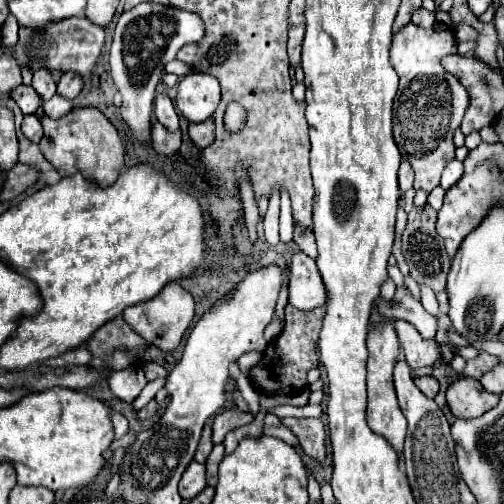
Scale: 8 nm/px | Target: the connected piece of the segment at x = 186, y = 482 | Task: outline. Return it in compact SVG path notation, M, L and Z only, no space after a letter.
M192 462L186 468L186 472L184 472L182 480L180 480L180 486L178 486L180 496L184 500L192 500L202 488L206 488L206 470L204 470L204 464Z

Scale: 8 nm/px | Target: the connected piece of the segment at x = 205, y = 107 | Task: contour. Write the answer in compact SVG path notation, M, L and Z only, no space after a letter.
M190 72L178 84L176 106L190 122L208 120L220 102L220 84L214 76L202 72Z

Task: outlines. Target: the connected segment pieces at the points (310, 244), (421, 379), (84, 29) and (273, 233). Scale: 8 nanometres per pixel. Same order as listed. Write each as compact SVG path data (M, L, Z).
M296 224L296 228L294 228L294 244L304 252L304 254L308 254L312 260L316 260L316 242L314 242L314 234L312 234L312 230L306 230L306 228L302 228L302 226L298 226Z
M418 376L418 378L414 378L414 384L428 398L434 398L438 394L438 380L434 376Z
M66 18L58 24L46 24L44 28L26 28L20 26L20 38L14 46L14 58L24 68L28 66L32 72L38 68L48 68L50 72L76 72L80 76L88 76L100 56L104 46L104 28L92 24L88 18Z
M274 192L270 198L268 212L264 216L264 238L270 246L276 246L280 242L280 238L278 238L278 214L280 214L280 198L278 198L278 192Z

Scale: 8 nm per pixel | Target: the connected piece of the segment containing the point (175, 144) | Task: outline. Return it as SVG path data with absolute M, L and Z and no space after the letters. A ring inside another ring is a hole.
M160 122L152 124L152 144L158 156L170 158L180 148L180 132L170 134L166 128L162 128Z

